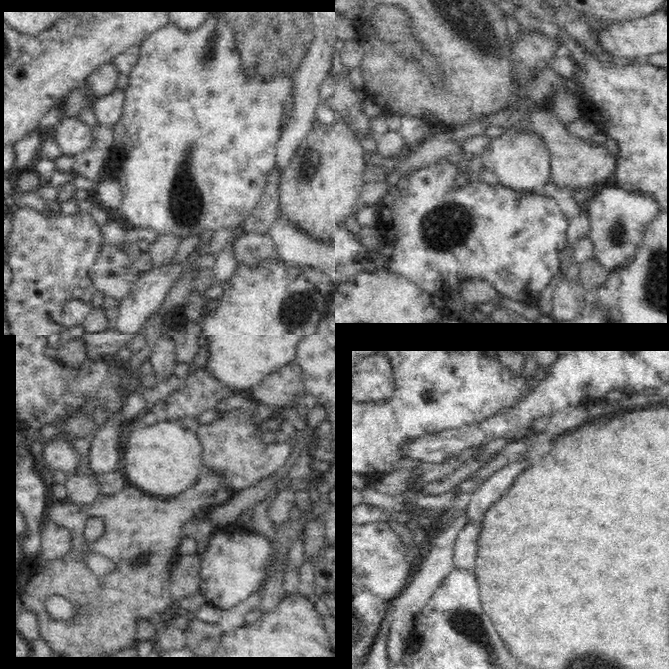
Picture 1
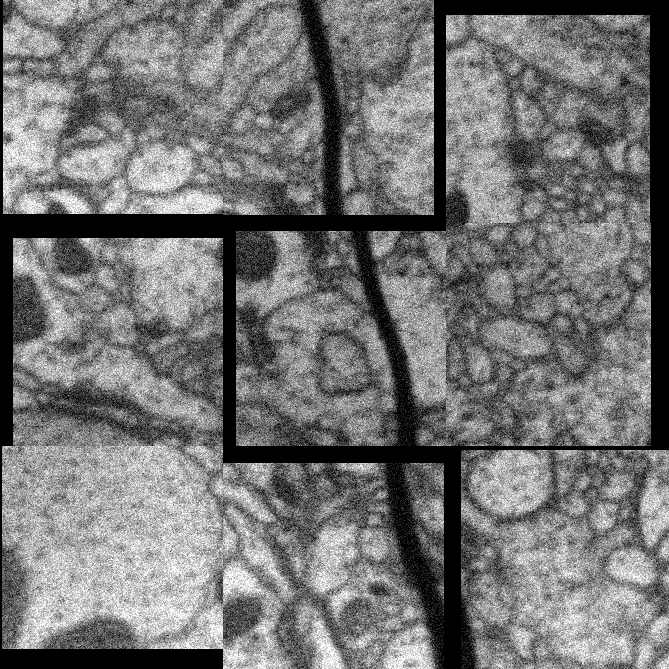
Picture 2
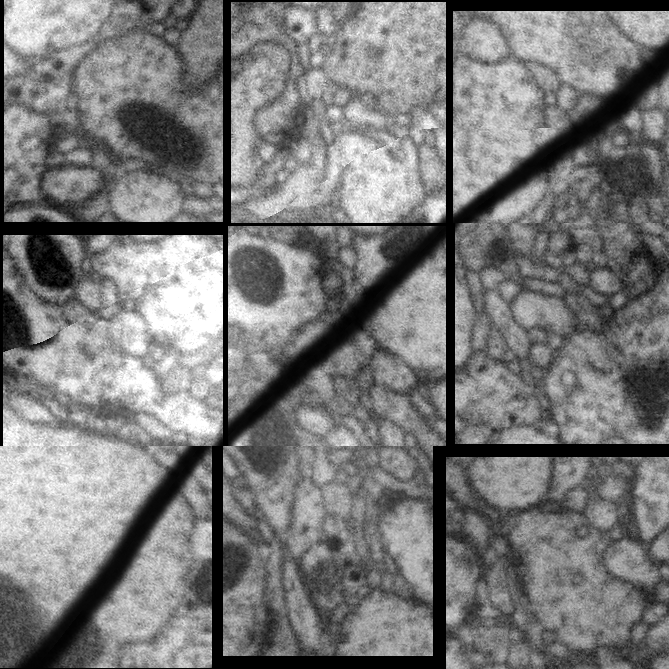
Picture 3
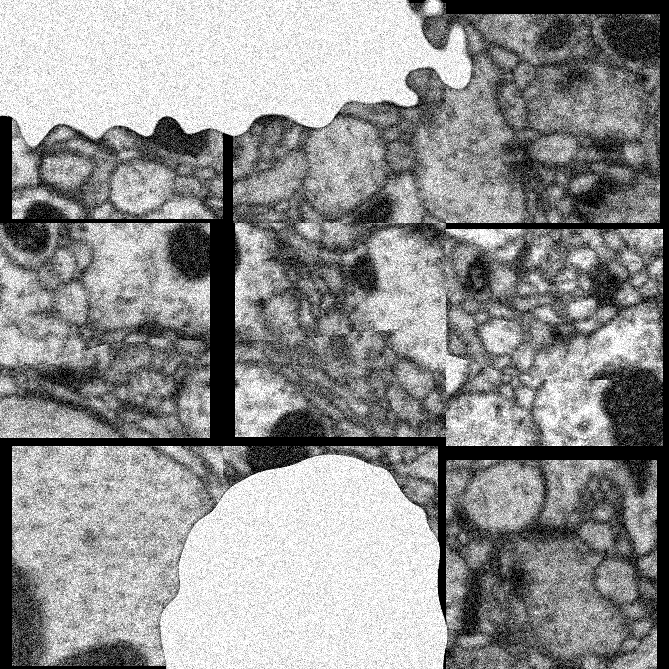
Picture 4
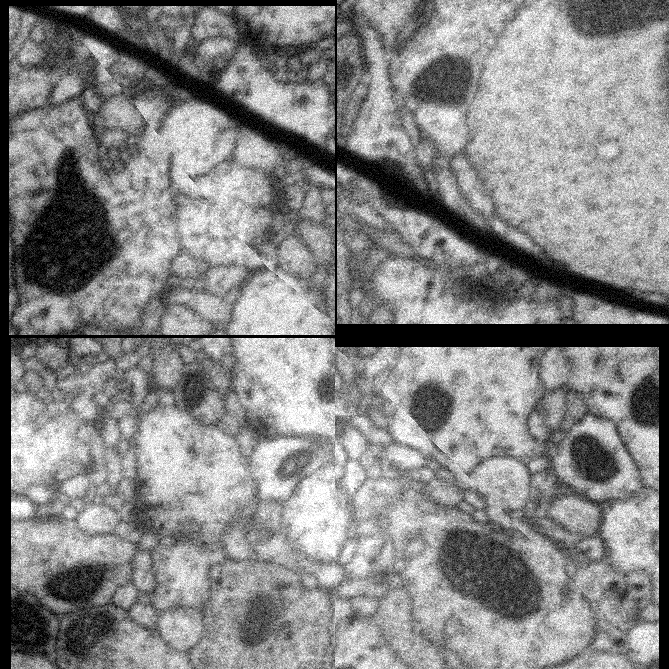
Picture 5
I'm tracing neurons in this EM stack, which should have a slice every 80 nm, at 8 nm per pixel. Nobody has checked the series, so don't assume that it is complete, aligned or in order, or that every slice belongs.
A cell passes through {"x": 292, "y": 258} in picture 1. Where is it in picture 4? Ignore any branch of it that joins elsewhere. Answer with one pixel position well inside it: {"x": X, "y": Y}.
{"x": 396, "y": 210}

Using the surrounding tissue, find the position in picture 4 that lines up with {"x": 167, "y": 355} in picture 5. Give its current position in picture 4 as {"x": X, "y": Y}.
{"x": 504, "y": 305}

